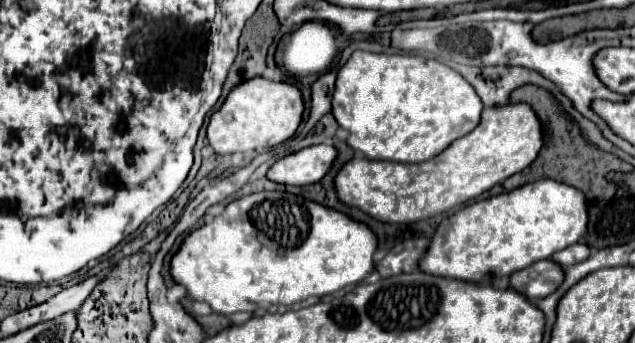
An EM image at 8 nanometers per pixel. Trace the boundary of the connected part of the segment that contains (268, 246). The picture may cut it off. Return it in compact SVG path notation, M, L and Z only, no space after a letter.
M257 192L233 200L213 222L191 232L171 260L175 282L183 284L197 302L207 302L219 314L291 306L311 296L327 296L349 284L363 282L373 270L377 236L363 222L291 192Z

